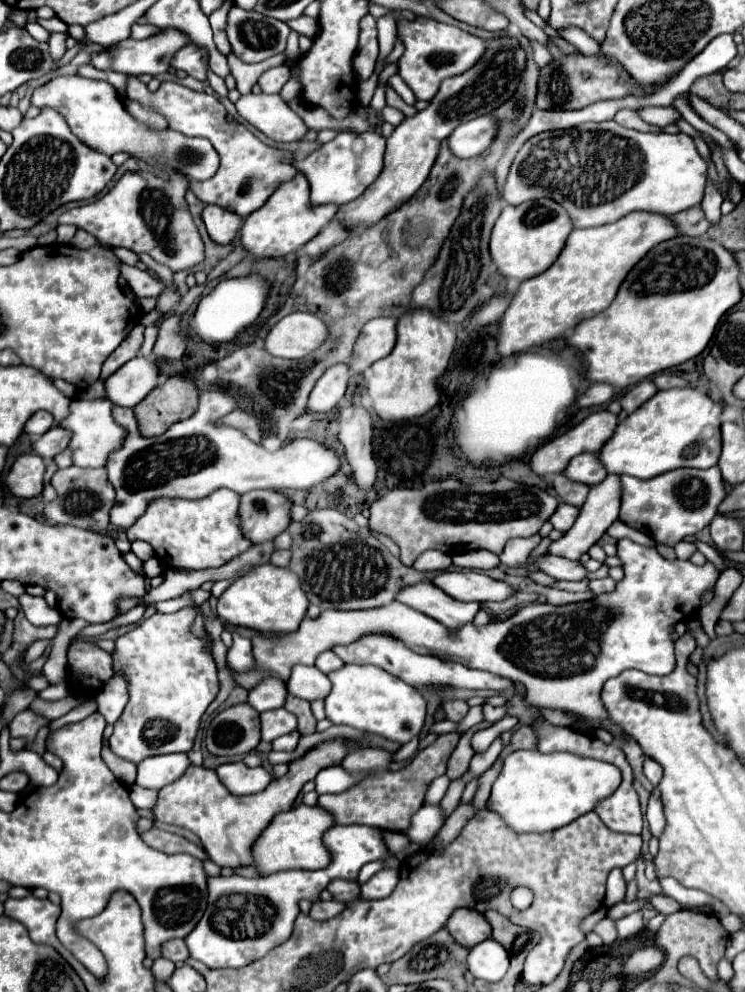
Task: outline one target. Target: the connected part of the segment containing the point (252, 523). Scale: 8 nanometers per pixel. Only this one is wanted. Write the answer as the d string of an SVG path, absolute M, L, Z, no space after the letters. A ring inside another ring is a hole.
M249 491L241 495L239 501L239 527L243 537L249 537L253 543L273 541L289 525L289 507L287 497L269 491Z

